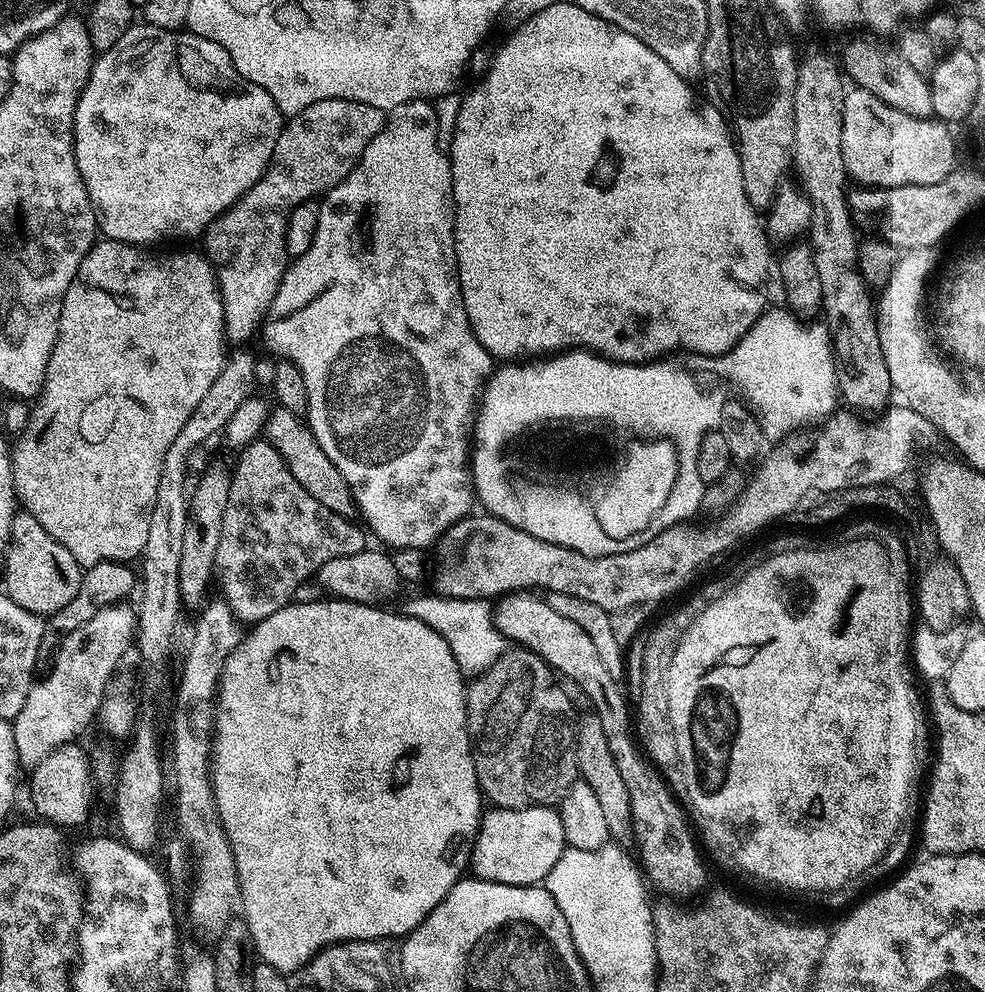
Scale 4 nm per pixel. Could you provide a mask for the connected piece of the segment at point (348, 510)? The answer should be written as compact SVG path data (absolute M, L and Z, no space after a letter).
M275 407L264 432L268 443L276 447L290 466L294 478L302 482L302 490L306 490L306 494L314 494L314 498L318 498L318 502L322 502L322 506L334 514L349 518L357 515L356 499L352 496L352 488L346 478L342 478L342 470L338 470L338 466L326 458L326 450L318 446L318 438L314 438L311 428L302 423L301 417L285 408Z

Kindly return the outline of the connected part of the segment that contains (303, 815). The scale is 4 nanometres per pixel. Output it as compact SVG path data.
M317 598L308 604L291 603L282 610L270 614L270 618L257 620L251 625L252 633L245 635L241 639L239 646L234 654L226 662L226 666L220 675L220 687L218 689L218 708L222 713L217 715L216 730L214 733L214 749L212 756L212 785L214 786L214 796L218 802L218 814L222 826L228 835L230 846L234 850L234 862L236 863L236 873L240 879L239 899L244 904L243 919L248 922L248 929L252 935L254 952L263 963L274 966L279 972L292 974L292 971L303 969L304 965L316 955L322 948L329 944L338 944L342 940L379 940L387 941L387 936L397 936L403 938L409 932L415 930L422 921L429 916L446 898L457 880L461 879L460 872L469 863L472 855L472 848L476 845L476 833L480 831L480 821L482 819L482 793L480 783L476 777L476 763L472 761L472 738L468 735L468 693L466 691L466 676L461 672L460 666L450 646L438 635L430 626L426 626L421 620L416 620L412 616L406 616L399 611L383 612L380 608L374 608L371 603L356 603L354 601Z

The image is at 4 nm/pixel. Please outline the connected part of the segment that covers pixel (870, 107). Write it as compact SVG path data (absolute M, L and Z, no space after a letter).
M853 87L844 97L844 113L842 114L842 154L844 155L844 167L847 175L852 176L864 186L874 188L893 188L894 186L906 186L907 184L933 184L934 182L942 182L946 177L953 175L956 164L956 144L952 141L953 129L949 125L935 119L929 118L923 120L916 118L910 114L904 114L902 110L896 110L894 106L890 106L886 102L882 102L878 98L874 98L874 94L870 94L866 90Z

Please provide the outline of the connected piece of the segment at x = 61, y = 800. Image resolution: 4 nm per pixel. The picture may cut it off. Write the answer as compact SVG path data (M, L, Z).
M75 743L56 748L49 756L31 769L32 804L41 821L57 826L80 824L88 816L88 807L92 804L92 770L88 766L85 749L76 748Z

